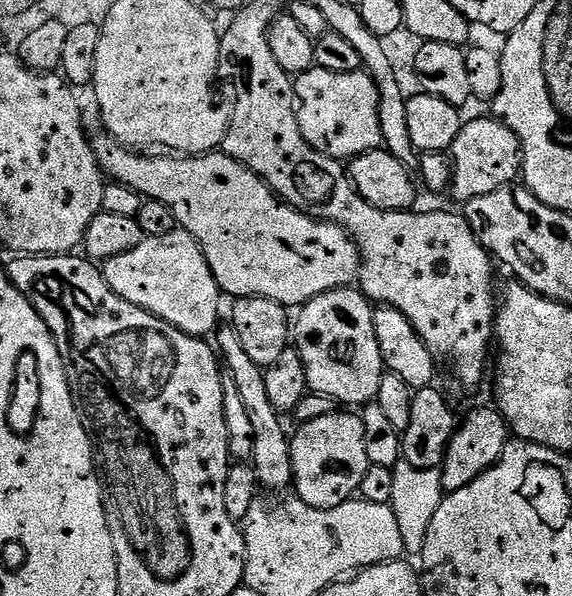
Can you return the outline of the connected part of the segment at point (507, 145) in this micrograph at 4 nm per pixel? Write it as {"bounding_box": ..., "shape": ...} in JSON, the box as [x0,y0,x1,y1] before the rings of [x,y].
{"bounding_box":[449,117,522,205],"shape":[[[493,117],[463,122],[452,148],[452,182],[449,194],[458,205],[465,205],[484,193],[509,187],[519,178],[522,169],[522,143],[501,121]]]}

